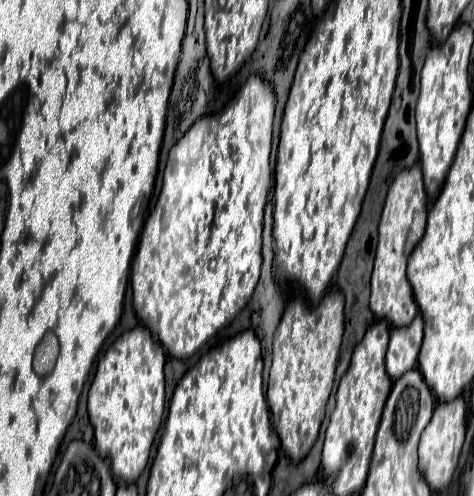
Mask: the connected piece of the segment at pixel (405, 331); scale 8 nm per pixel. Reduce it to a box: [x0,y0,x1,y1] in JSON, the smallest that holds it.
[387,314,423,380]

